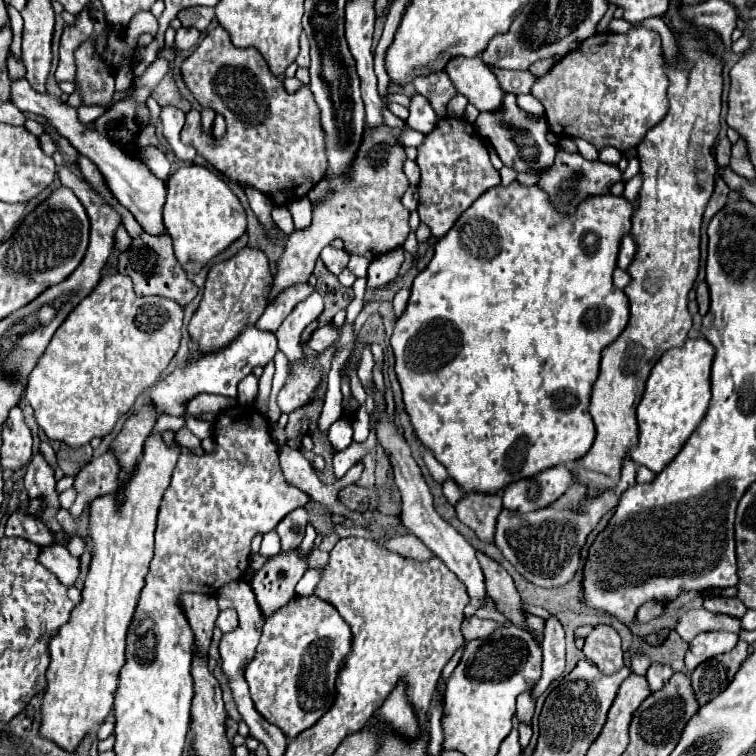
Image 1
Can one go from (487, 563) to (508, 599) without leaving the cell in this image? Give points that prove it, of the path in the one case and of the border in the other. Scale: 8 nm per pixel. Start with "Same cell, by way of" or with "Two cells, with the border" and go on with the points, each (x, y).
Same cell, by way of (493, 583)

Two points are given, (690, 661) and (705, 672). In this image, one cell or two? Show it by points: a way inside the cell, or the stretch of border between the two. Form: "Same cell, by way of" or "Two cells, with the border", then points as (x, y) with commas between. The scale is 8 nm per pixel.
Two cells, with the border (690, 673), (701, 662), (733, 650), (740, 639)

